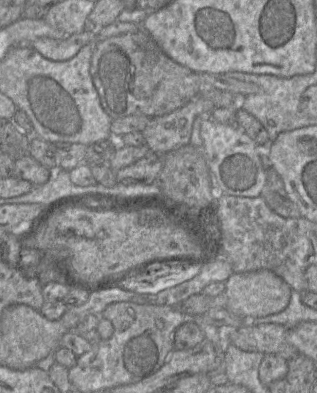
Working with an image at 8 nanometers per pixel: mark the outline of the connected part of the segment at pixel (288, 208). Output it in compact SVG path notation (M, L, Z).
M266 165L266 183L261 196L269 208L284 218L300 218L301 213L289 198L284 183L277 172Z

